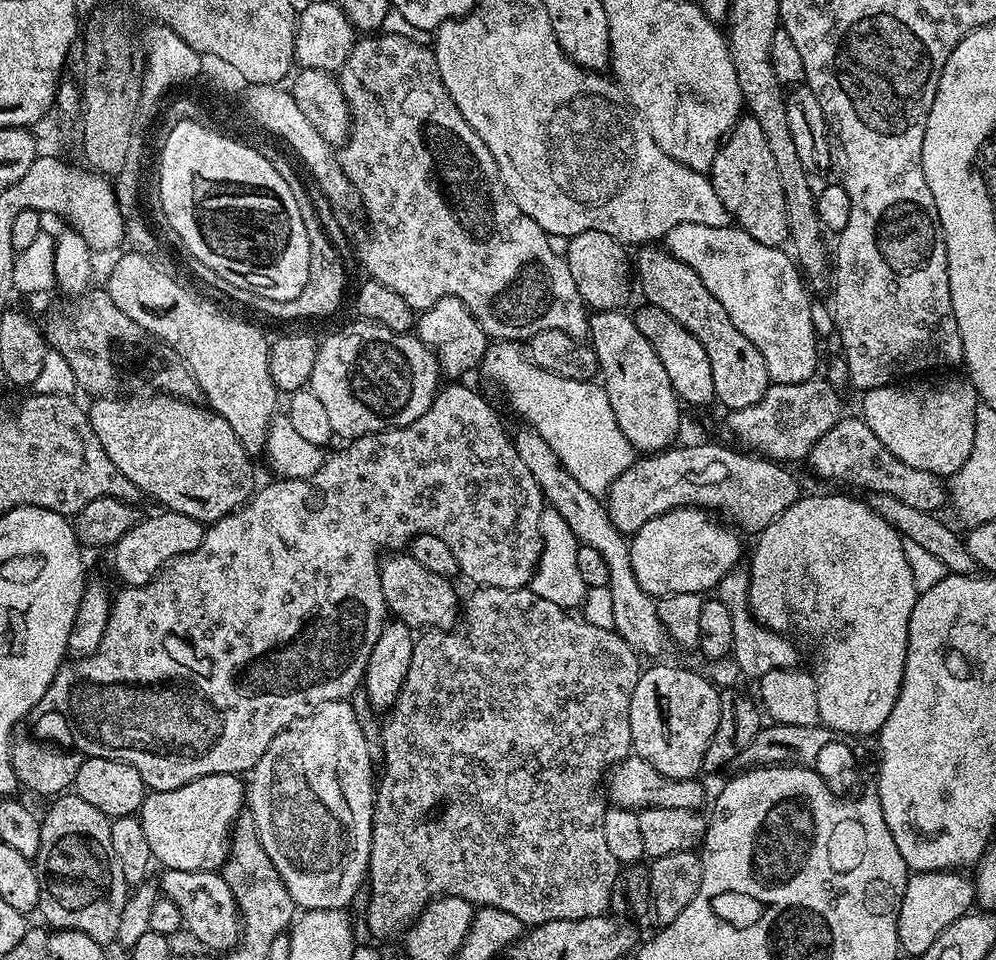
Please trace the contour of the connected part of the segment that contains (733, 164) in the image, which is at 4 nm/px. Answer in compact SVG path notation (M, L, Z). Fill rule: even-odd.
M751 114L741 115L735 127L728 133L724 143L710 169L710 179L718 198L722 198L722 206L726 206L729 217L754 242L762 242L762 246L779 248L789 243L788 214L786 194L782 192L782 182L778 179L778 166L774 166L774 154L770 154L770 142L766 142L766 134L762 134L762 126Z

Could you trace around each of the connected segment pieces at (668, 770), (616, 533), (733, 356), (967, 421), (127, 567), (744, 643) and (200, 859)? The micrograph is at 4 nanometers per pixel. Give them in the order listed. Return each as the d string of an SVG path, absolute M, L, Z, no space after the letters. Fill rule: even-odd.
M672 664L645 667L630 698L632 752L666 778L693 779L696 771L703 769L706 746L710 746L718 726L720 693L721 689L707 675L699 676L688 668L675 668Z
M524 426L521 429L521 432L514 436L518 458L522 458L522 462L526 462L526 470L534 474L534 482L538 482L547 505L562 514L566 526L570 526L580 544L594 546L594 550L598 550L598 554L602 554L602 558L610 566L606 595L612 603L611 627L641 657L658 655L664 644L666 645L666 633L658 618L656 600L646 590L642 590L642 586L638 586L634 578L634 570L630 566L629 541L625 533L616 529L608 519L605 505L582 486L578 486L576 479L564 469L562 462L554 454L554 450L550 450L545 440L533 428Z
M660 246L641 247L637 251L640 253L637 256L635 253L634 256L634 272L638 277L639 291L640 288L644 291L645 301L666 310L666 314L670 314L674 322L686 326L686 330L690 330L690 334L694 334L694 338L702 342L702 350L706 350L706 358L710 358L710 374L714 374L714 397L725 404L725 409L737 412L748 406L754 406L767 394L770 387L766 362L758 346L754 346L754 342L750 342L750 338L746 338L746 334L742 334L742 330L738 330L738 326L730 322L730 314L726 314L726 306L722 306L722 302L714 298L710 290L706 290L706 282L698 278L696 271L686 266L686 262L674 258L672 253L663 247L660 247L661 249L656 247Z
M961 380L936 384L933 388L900 388L904 386L887 384L884 388L867 389L863 393L862 418L878 434L878 442L890 454L902 458L906 466L951 478L974 450L978 397L971 383Z
M160 510L157 516L148 516L145 520L144 517L137 519L134 527L114 541L113 548L116 549L112 552L112 564L120 575L119 583L130 588L148 584L171 560L198 550L205 531L205 525L200 521L167 510Z
M737 566L727 572L718 585L718 599L730 610L730 618L734 626L734 642L732 643L731 659L735 660L736 667L753 678L759 678L770 674L770 670L779 668L795 668L796 648L791 644L787 635L772 631L754 615L750 607L750 576L743 567Z
M239 775L203 776L186 786L165 792L149 791L139 810L142 834L150 844L153 861L164 868L199 872L207 869L215 852L223 853L224 824L232 824L246 804L246 785Z

